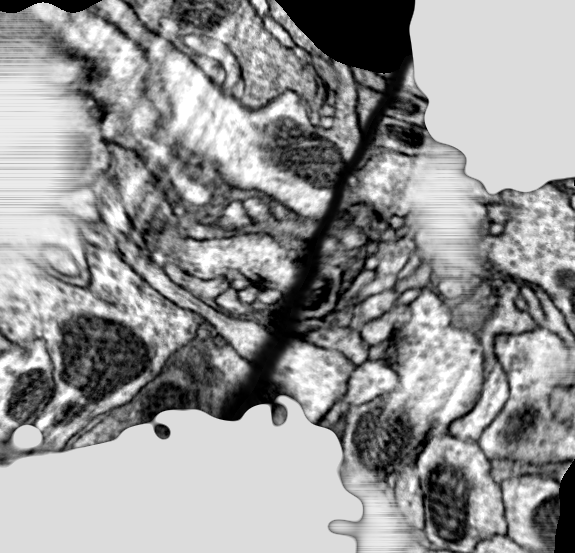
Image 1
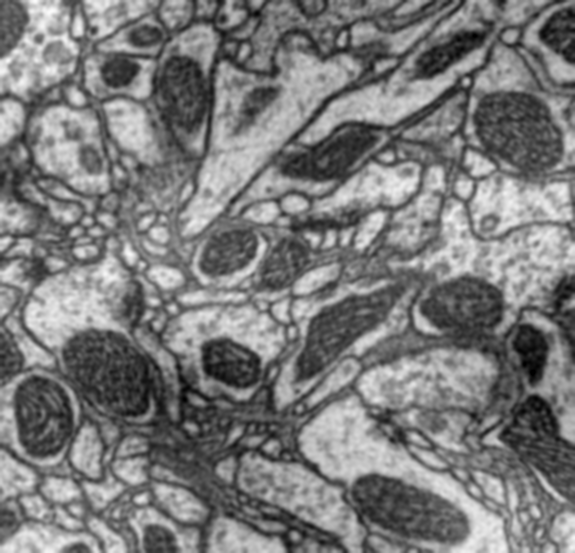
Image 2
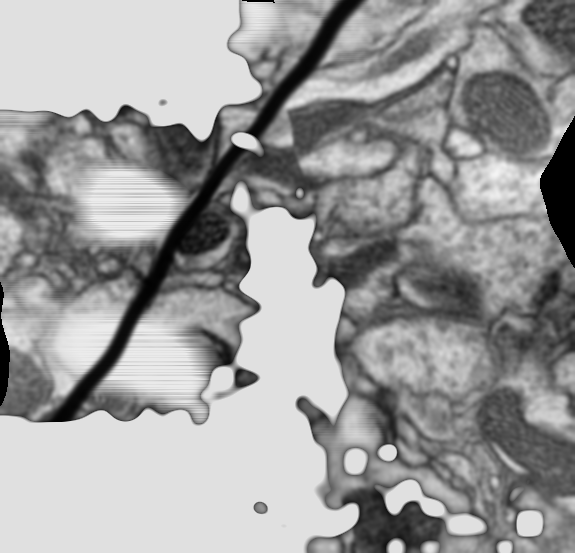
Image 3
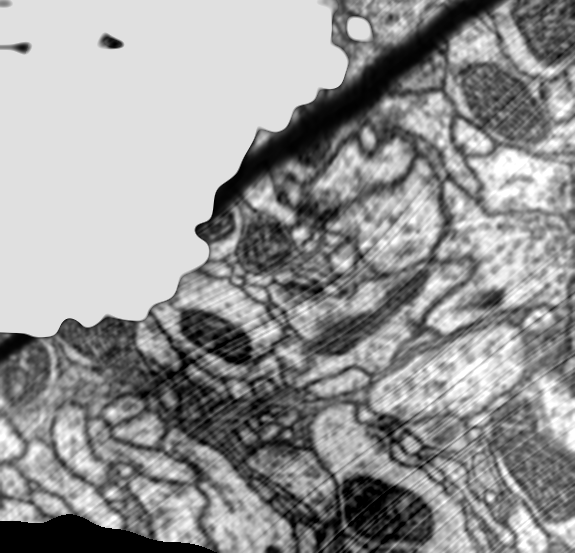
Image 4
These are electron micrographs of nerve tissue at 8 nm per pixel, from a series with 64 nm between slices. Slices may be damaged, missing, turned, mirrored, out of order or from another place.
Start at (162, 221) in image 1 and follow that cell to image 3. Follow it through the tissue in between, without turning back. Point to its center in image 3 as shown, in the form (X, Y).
(439, 91)

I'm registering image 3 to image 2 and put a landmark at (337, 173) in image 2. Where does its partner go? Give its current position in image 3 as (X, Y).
(302, 141)

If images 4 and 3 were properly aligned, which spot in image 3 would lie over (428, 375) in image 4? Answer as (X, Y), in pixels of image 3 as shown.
(414, 343)

